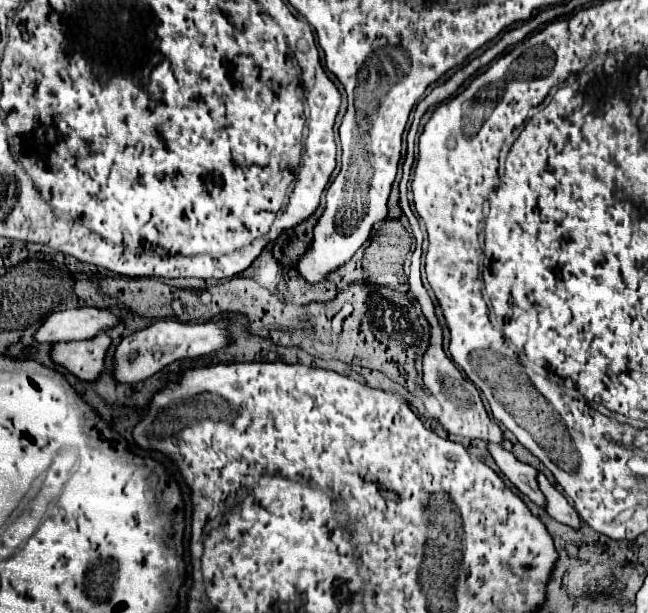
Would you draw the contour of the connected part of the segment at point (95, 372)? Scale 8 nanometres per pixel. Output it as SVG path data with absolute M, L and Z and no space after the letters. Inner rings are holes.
M108 334L82 342L58 342L52 348L52 360L60 366L66 366L74 376L92 382L100 378L106 366L106 352L110 344L112 338Z

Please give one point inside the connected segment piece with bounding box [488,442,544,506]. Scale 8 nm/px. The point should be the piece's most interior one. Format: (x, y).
(523, 476)

